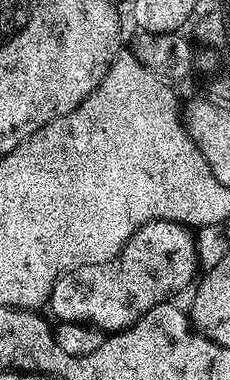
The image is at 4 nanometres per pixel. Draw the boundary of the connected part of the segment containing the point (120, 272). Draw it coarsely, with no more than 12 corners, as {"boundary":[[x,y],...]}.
{"boundary":[[149,221],[107,263],[70,269],[58,322],[126,329],[198,273],[186,226]]}

